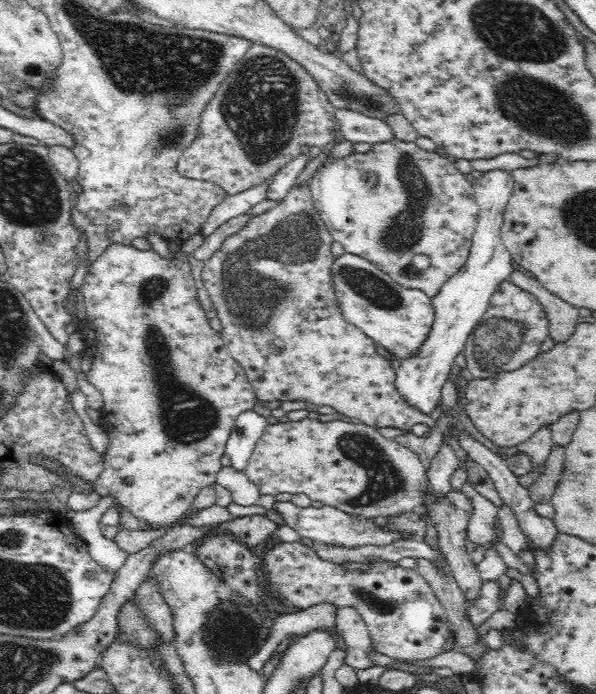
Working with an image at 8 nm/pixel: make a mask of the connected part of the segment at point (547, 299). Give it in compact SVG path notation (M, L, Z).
M514 269L506 279L536 297L545 316L548 316L548 329L550 329L551 338L555 338L555 340L567 339L573 333L573 327L576 326L576 322L580 318L578 308L546 290L540 282L532 276L526 275L522 270Z

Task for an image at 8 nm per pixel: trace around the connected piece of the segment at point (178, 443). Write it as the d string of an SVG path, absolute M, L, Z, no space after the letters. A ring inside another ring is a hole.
M116 243L107 246L102 256L96 257L96 260L90 264L90 270L84 276L84 284L79 286L78 292L82 296L82 306L84 306L84 316L86 316L84 324L88 324L88 332L84 328L81 333L84 334L86 354L92 356L92 368L85 375L88 382L102 395L104 416L106 418L114 416L114 420L110 420L112 424L106 426L108 448L103 454L104 470L100 478L93 482L92 490L98 492L106 488L108 494L115 496L121 506L124 506L128 512L132 512L138 518L138 522L144 524L146 530L171 525L180 520L188 509L194 509L192 501L201 488L217 482L215 475L222 470L220 457L225 453L225 442L233 429L235 418L241 412L252 411L258 404L258 399L254 395L252 385L242 373L240 365L232 359L225 345L220 339L212 338L216 336L216 331L212 331L213 322L204 315L204 310L196 298L197 289L194 278L189 272L189 265L184 261L164 257L152 249L139 250L131 244Z

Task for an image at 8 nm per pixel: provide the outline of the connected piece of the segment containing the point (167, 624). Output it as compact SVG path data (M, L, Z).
M148 574L138 587L134 596L136 604L143 610L148 625L162 637L162 641L175 641L172 612L164 597L160 595L158 583Z

